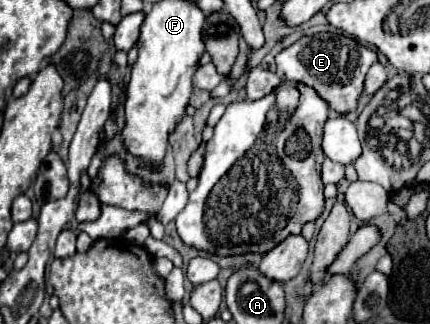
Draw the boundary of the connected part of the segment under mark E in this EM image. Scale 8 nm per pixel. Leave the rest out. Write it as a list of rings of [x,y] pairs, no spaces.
[[[313,34],[303,36],[289,48],[281,50],[275,56],[277,70],[291,82],[303,82],[327,100],[329,108],[345,114],[355,110],[357,100],[363,92],[363,80],[371,64],[377,62],[377,52],[359,44],[357,40],[343,34]]]

